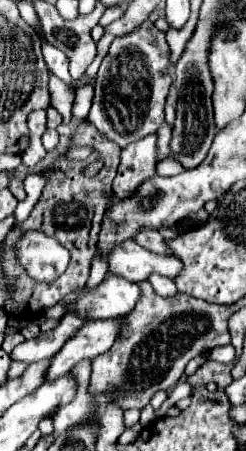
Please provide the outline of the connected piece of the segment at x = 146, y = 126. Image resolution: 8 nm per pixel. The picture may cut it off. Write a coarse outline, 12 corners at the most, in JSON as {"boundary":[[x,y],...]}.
{"boundary":[[164,32],[116,38],[88,120],[122,148],[158,132],[172,84]]}

